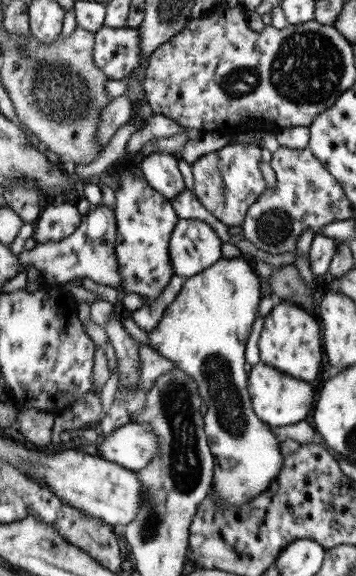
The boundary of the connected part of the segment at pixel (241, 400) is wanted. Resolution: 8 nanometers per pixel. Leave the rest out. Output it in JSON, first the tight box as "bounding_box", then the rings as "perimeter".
{"bounding_box":[146,256,283,510],"perimeter":[[[240,256],[233,259],[221,258],[218,259],[212,266],[204,269],[201,273],[198,273],[192,277],[183,279],[183,284],[178,294],[172,299],[162,312],[162,316],[158,325],[152,329],[152,331],[146,332],[149,346],[159,353],[162,357],[165,357],[168,361],[175,363],[178,369],[181,369],[187,376],[192,377],[197,385],[197,392],[200,394],[201,400],[206,405],[206,412],[203,415],[203,432],[206,436],[206,441],[209,445],[209,452],[212,454],[214,462],[214,475],[211,481],[211,491],[213,491],[213,497],[220,503],[220,510],[222,510],[222,503],[225,505],[244,505],[247,501],[250,501],[253,497],[256,497],[259,493],[266,491],[269,488],[271,479],[276,478],[276,474],[282,470],[283,457],[280,453],[280,442],[274,438],[274,435],[270,432],[270,426],[262,425],[262,422],[256,417],[256,414],[251,408],[249,395],[246,389],[247,374],[244,371],[244,344],[247,342],[250,330],[252,329],[252,323],[257,315],[257,307],[260,298],[260,284],[258,284],[260,277],[256,275],[254,267],[250,260],[246,256]]]}

